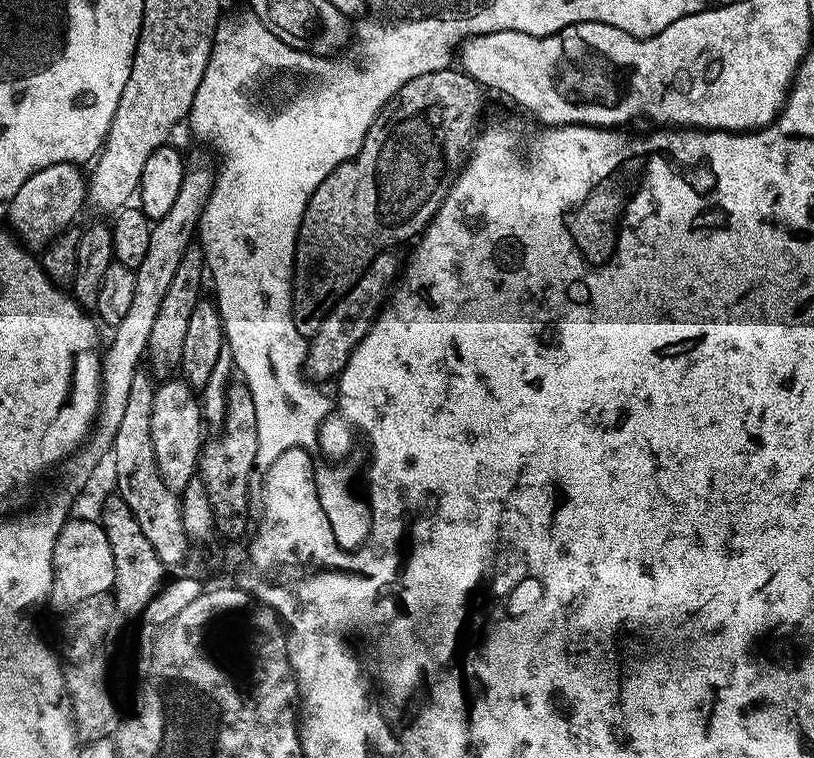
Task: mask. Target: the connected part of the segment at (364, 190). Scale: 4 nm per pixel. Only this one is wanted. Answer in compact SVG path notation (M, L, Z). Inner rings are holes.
M456 66L427 72L406 82L406 86L402 86L402 90L398 90L376 115L356 157L339 164L316 187L296 239L292 317L298 334L310 338L320 329L326 314L351 292L377 254L395 249L395 244L403 240L419 237L428 227L472 151L481 127L484 95L485 89Z

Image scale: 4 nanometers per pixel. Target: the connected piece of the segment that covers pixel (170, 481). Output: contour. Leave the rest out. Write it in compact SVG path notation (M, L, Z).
M164 378L156 384L154 410L150 410L150 443L154 445L154 462L158 462L158 474L170 490L182 493L186 485L197 479L200 466L200 449L206 439L204 416L196 401L194 389L182 378Z

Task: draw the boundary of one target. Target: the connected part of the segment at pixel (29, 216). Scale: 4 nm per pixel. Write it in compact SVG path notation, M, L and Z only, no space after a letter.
M77 165L46 166L34 174L30 174L30 178L26 178L26 182L22 182L18 194L14 194L14 198L6 201L7 227L15 233L25 248L42 250L54 237L73 227L72 219L79 214L81 208L83 210L87 195L86 176Z

